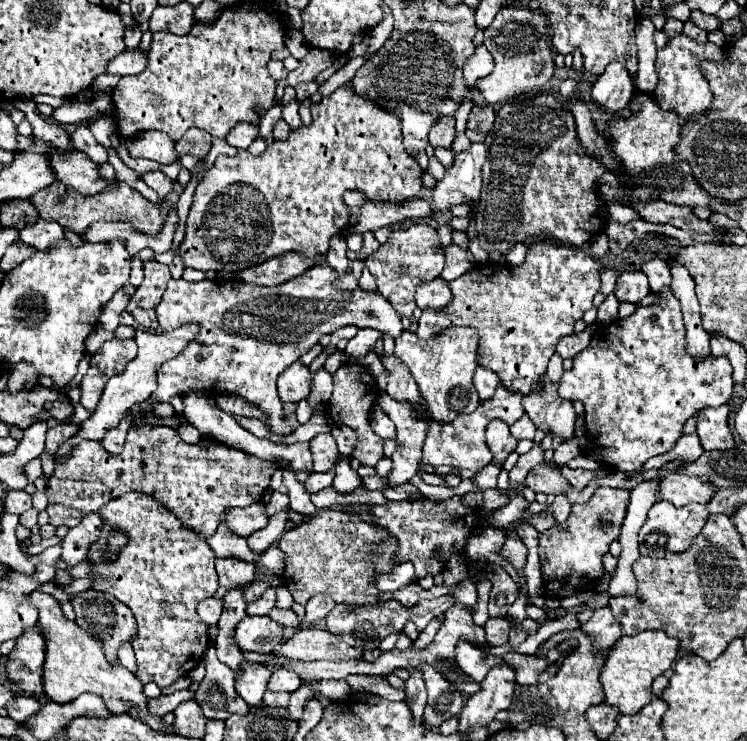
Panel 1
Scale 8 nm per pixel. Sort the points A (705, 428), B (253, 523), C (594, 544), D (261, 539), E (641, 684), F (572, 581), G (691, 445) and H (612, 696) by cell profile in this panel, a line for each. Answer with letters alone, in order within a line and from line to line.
A
B
C F
D
E H
G

